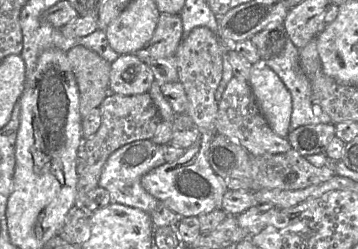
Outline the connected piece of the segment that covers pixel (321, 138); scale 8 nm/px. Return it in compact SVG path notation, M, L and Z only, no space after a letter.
M319 123L299 126L288 133L292 148L302 156L326 153L330 140L335 135L333 123Z

